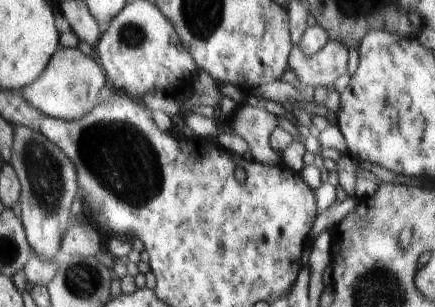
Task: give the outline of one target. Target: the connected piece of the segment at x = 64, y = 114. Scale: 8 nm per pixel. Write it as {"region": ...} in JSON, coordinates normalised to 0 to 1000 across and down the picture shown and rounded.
{"region":[[[140,153],[122,179],[122,202],[113,208],[99,248],[80,270],[64,274],[48,290],[48,306],[78,355],[103,368],[108,378],[170,394],[200,375],[223,339],[223,306],[241,274],[241,241],[232,215],[209,189],[209,179],[186,176],[179,153]]]}

